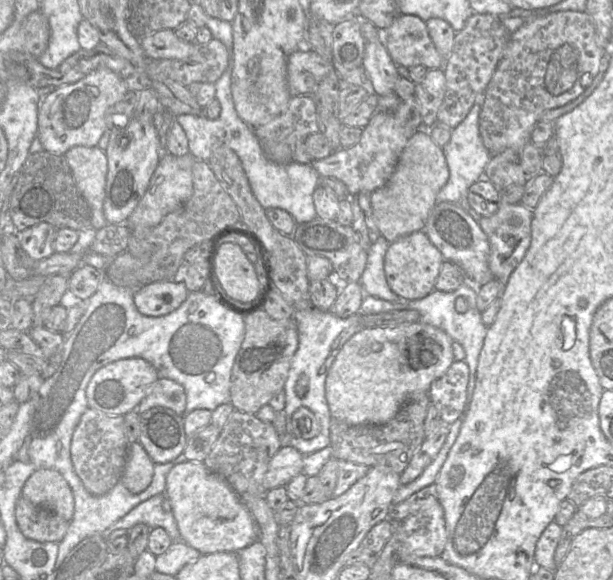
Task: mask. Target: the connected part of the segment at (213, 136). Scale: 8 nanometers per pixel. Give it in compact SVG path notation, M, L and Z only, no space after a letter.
M208 16L205 26L211 31L213 38L221 41L230 54L230 62L220 78L214 83L215 99L220 104L220 114L216 119L208 119L203 115L181 114L175 116L185 132L188 141L188 152L197 161L208 162L212 147L217 142L224 142L239 158L250 188L256 200L264 210L280 208L288 212L296 224L303 224L317 218L313 204L313 193L320 184L320 176L311 164L290 162L276 164L267 159L262 151L260 141L253 128L246 124L237 114L231 94L231 74L233 68L233 35L231 22Z

